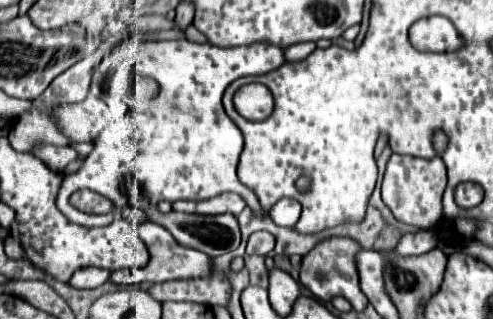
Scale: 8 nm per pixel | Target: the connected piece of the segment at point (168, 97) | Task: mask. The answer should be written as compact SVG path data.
M127 39L117 45L109 57L105 57L93 73L93 89L99 89L99 97L111 105L111 109L123 109L125 129L131 131L101 131L93 141L93 151L83 157L81 169L77 173L65 173L65 181L57 193L57 199L69 199L69 195L77 189L91 189L111 199L117 207L125 207L125 177L137 177L147 201L155 207L161 201L177 201L177 199L209 199L225 191L239 193L247 205L255 211L255 215L265 215L257 201L257 195L247 189L237 177L237 163L243 151L243 135L237 125L227 117L221 97L227 85L231 85L239 77L249 75L265 75L285 63L285 55L281 47L269 43L253 43L243 47L215 47L209 43L191 43L187 39L181 41L135 41Z

